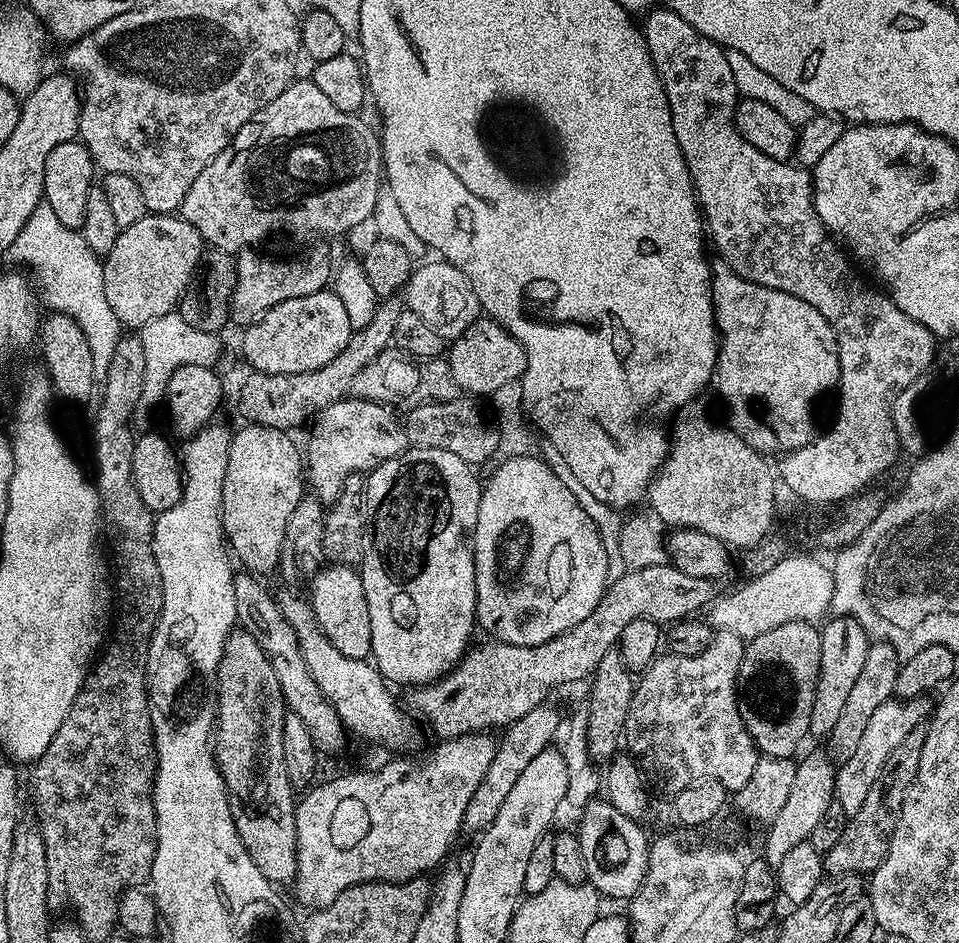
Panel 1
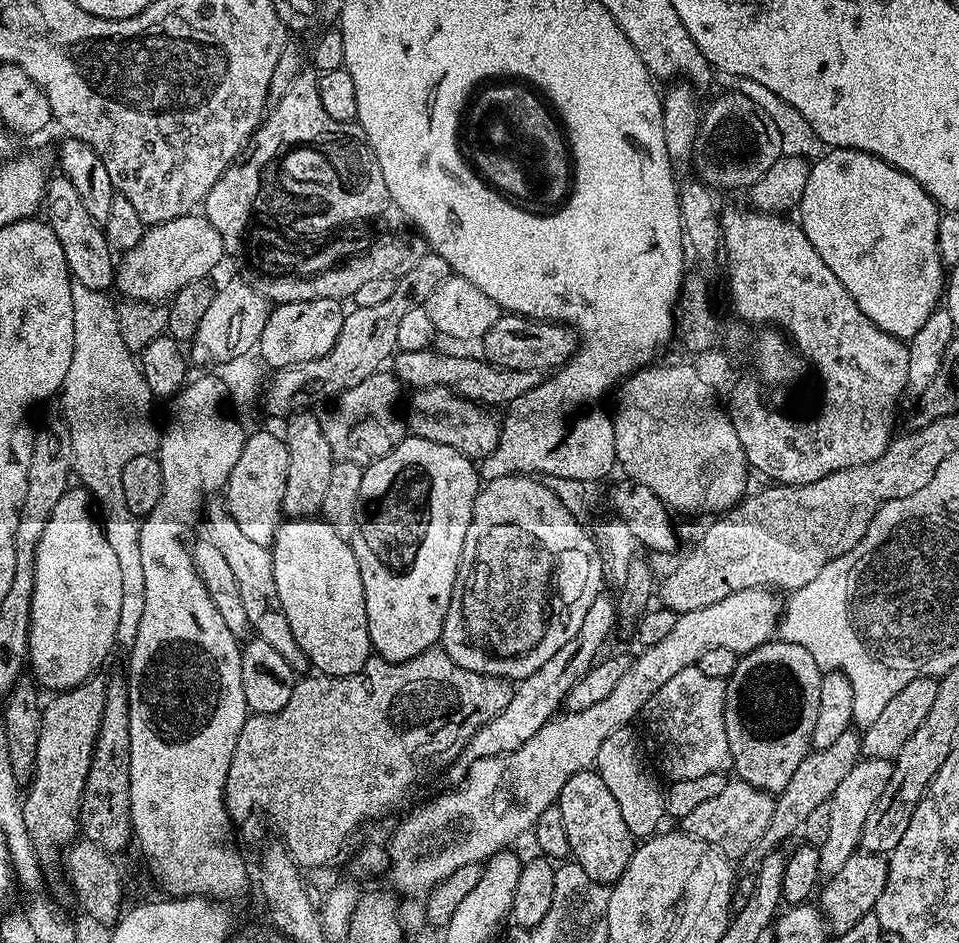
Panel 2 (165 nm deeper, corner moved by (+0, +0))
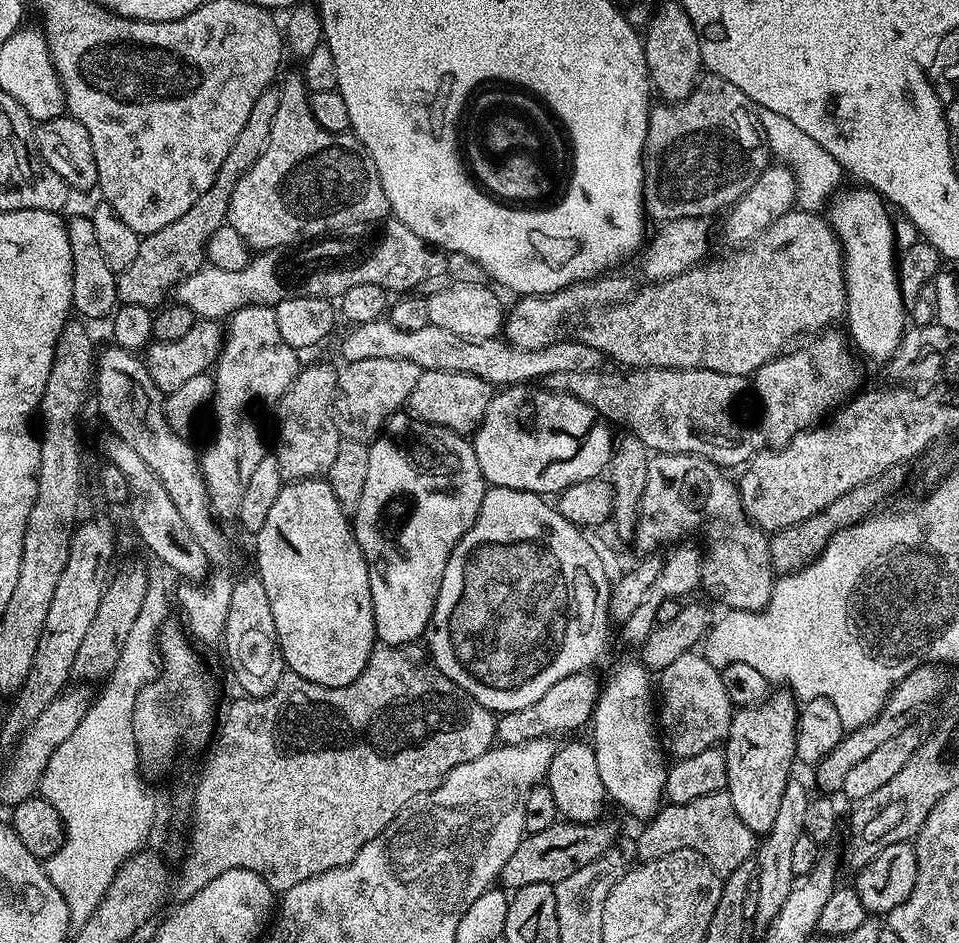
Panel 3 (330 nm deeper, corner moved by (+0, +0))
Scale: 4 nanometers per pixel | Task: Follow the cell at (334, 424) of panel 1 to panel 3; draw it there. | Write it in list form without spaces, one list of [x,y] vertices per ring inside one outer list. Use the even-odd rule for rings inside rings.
[[[362,358],[362,362],[347,362],[343,367],[336,374],[336,427],[343,439],[368,444],[380,435],[384,423],[407,405],[422,370],[414,362],[402,362],[402,358]]]

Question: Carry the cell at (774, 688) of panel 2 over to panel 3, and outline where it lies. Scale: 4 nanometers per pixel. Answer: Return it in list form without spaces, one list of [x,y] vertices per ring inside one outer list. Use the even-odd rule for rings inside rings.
[[[776,690],[767,700],[752,708],[736,708],[732,713],[732,721],[728,727],[728,735],[722,747],[726,754],[726,774],[728,775],[727,793],[730,802],[734,802],[734,810],[738,818],[746,822],[754,834],[763,834],[774,826],[774,817],[778,814],[778,806],[782,803],[782,790],[786,790],[786,782],[793,775],[792,764],[797,763],[796,733],[798,731],[798,701],[791,691]]]

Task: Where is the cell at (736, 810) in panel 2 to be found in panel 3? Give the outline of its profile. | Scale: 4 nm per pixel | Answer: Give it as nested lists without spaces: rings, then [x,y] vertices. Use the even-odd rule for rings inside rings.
[[[727,791],[706,794],[706,798],[694,798],[694,802],[685,804],[665,803],[641,828],[644,829],[636,840],[636,852],[641,861],[657,860],[663,856],[672,858],[680,854],[683,848],[689,848],[697,852],[692,853],[697,857],[705,856],[700,858],[718,874],[731,874],[741,871],[753,859],[758,848],[757,837],[746,822],[738,818]]]

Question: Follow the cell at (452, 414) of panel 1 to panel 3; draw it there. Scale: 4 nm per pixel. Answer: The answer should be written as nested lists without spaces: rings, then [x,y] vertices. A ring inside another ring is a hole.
[[[423,370],[410,394],[407,407],[411,415],[420,420],[437,424],[451,432],[472,434],[480,427],[482,418],[486,418],[486,406],[490,406],[493,395],[493,385],[486,383],[482,378],[474,378],[474,374],[458,374],[454,370]]]

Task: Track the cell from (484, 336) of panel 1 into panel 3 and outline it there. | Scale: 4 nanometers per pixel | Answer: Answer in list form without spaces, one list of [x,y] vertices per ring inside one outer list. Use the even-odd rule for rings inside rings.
[[[793,210],[782,214],[782,218],[775,220],[765,232],[760,233],[754,240],[732,250],[729,256],[721,260],[709,259],[701,262],[695,268],[687,268],[669,280],[647,283],[644,289],[637,291],[626,300],[618,304],[609,304],[607,308],[597,308],[589,311],[583,317],[584,325],[578,332],[578,339],[586,346],[594,346],[594,350],[603,352],[609,361],[617,360],[617,365],[628,370],[643,370],[645,368],[705,368],[718,370],[718,374],[734,374],[735,376],[751,377],[763,364],[768,364],[778,356],[783,356],[797,343],[799,336],[812,338],[817,334],[831,329],[845,319],[848,310],[848,291],[844,281],[844,249],[840,246],[840,239],[836,237],[831,223],[823,220],[823,215],[815,212],[801,212]]]

